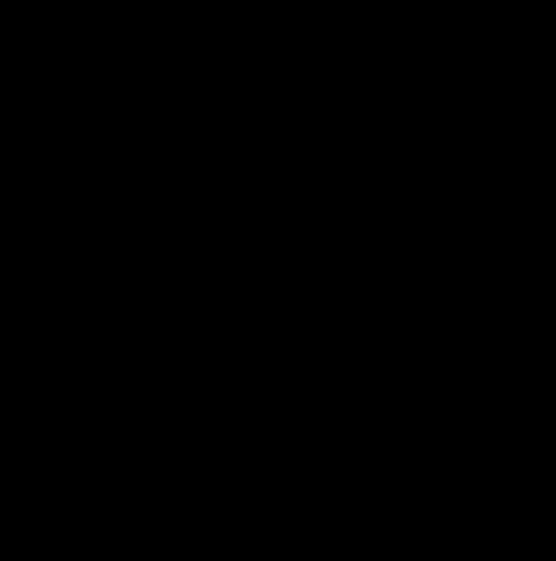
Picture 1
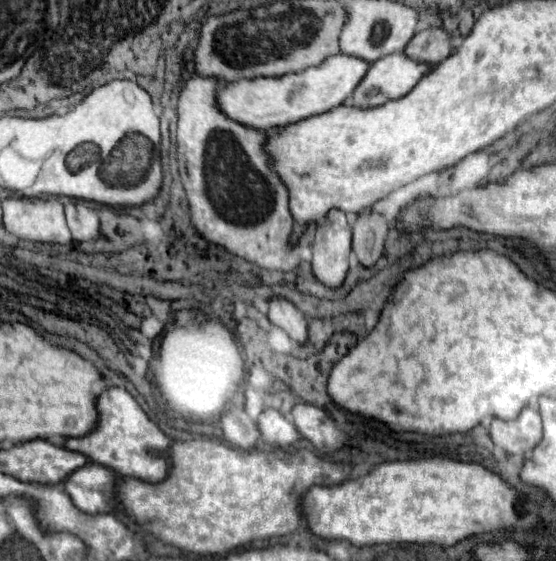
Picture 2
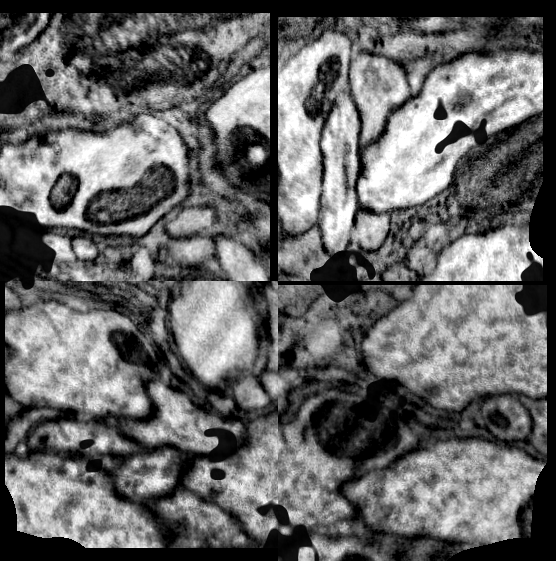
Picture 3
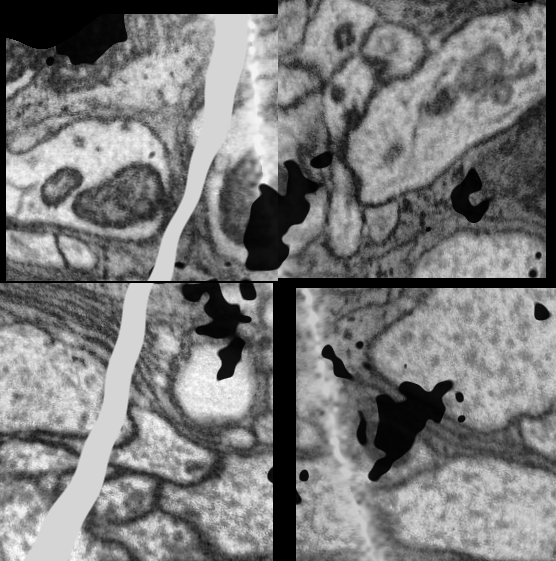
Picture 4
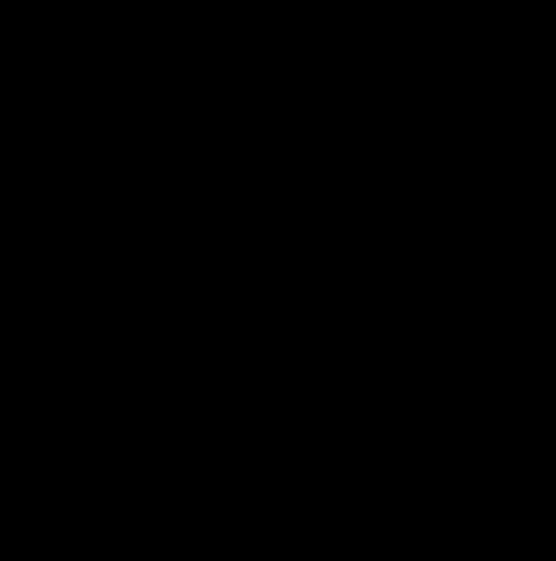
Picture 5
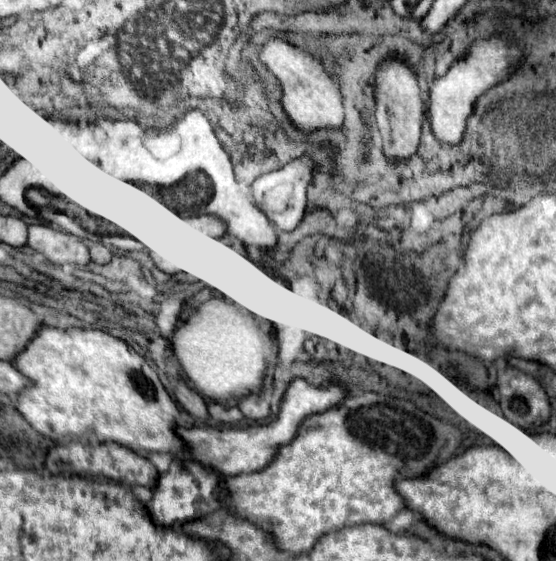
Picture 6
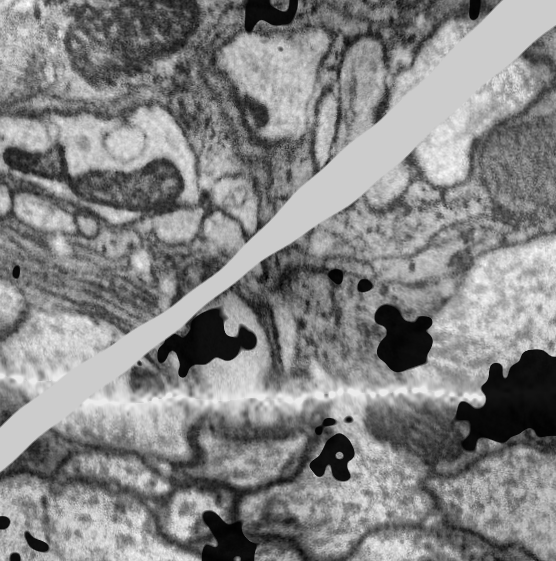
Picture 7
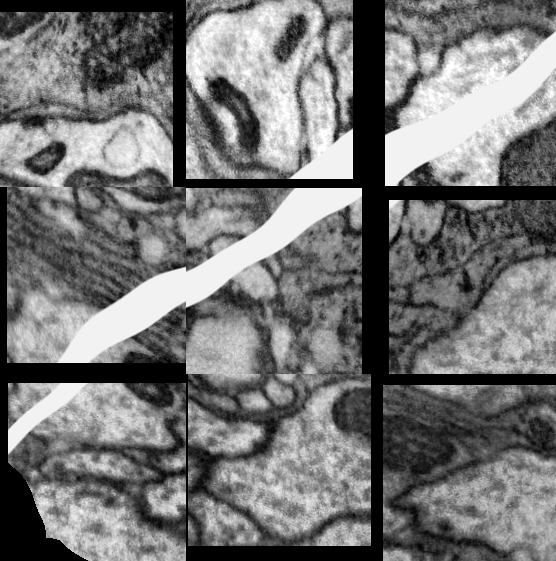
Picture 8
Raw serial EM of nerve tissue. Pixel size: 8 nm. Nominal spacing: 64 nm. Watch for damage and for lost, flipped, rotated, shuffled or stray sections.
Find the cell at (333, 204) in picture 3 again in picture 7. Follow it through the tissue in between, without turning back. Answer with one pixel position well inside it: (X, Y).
(328, 109)

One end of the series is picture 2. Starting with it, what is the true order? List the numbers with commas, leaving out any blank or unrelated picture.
2, 4, 3, 8, 7, 6

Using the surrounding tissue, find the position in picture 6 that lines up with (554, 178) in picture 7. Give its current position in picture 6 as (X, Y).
(547, 147)

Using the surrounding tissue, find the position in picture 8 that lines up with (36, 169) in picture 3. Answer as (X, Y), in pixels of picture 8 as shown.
(27, 136)

